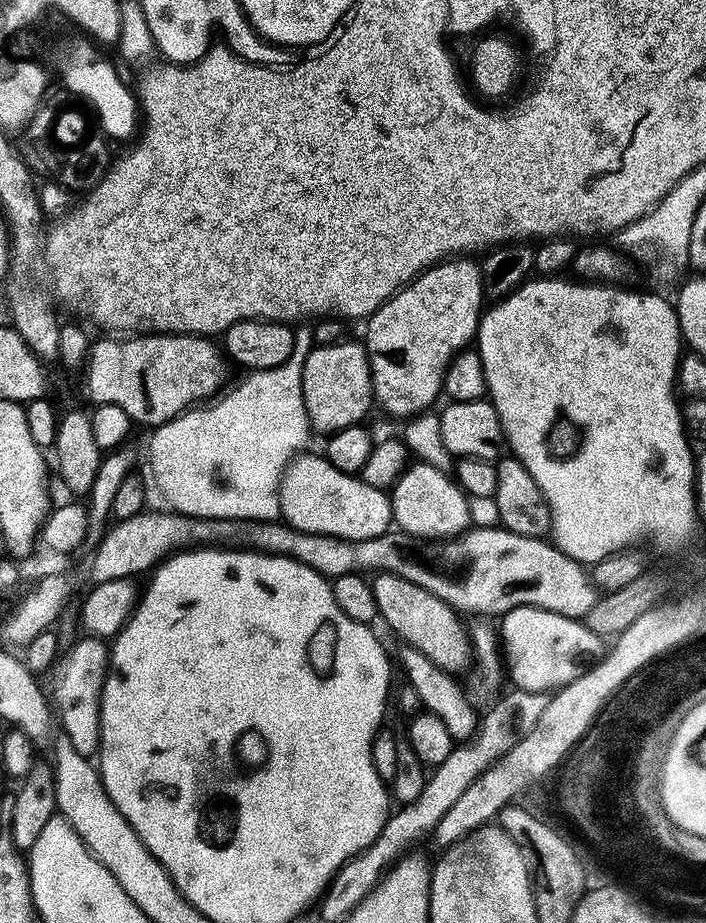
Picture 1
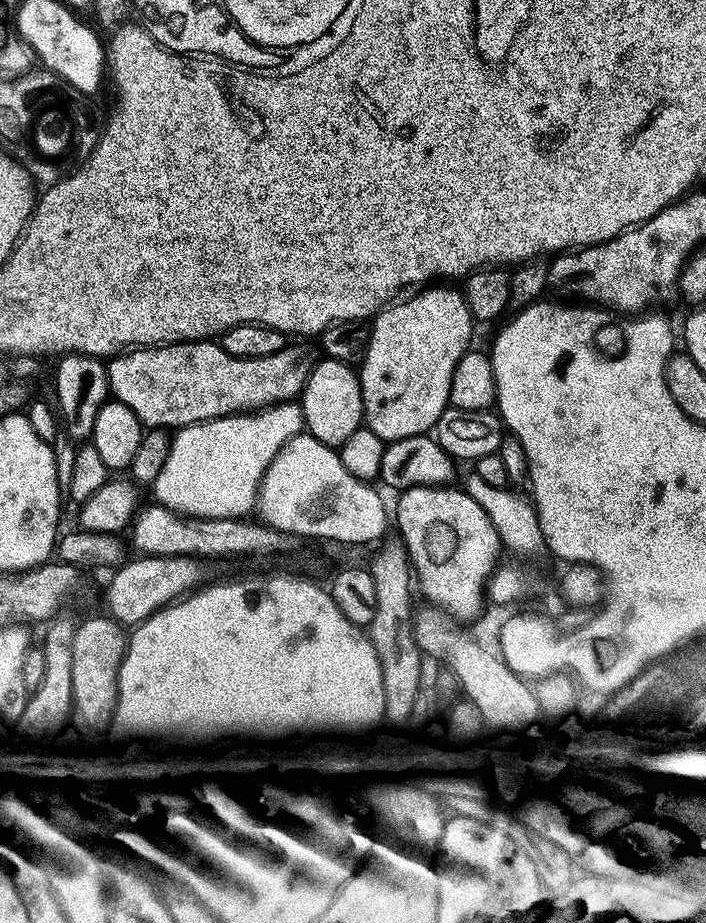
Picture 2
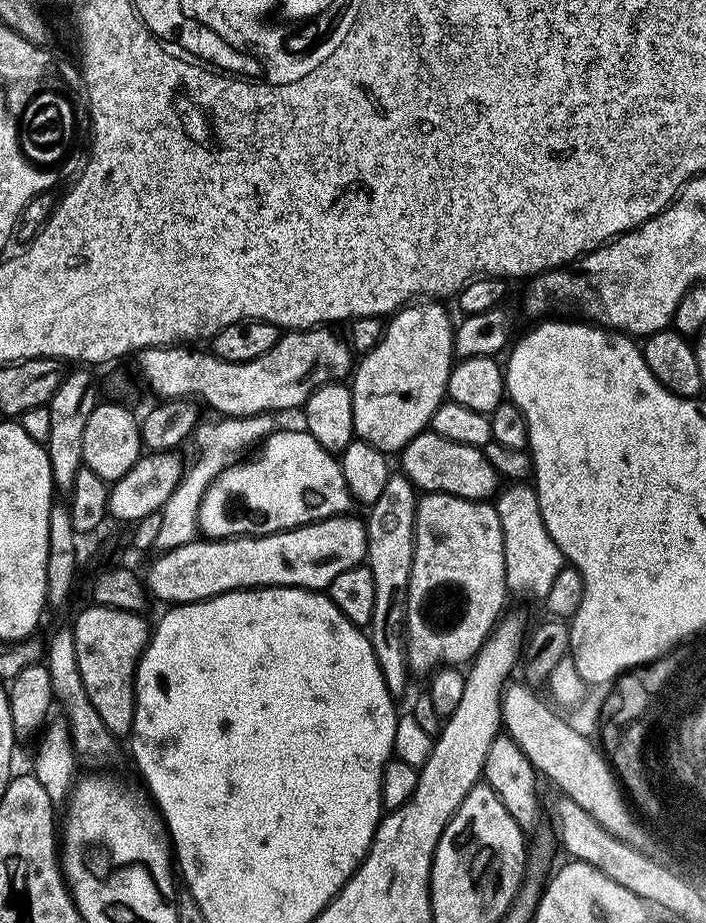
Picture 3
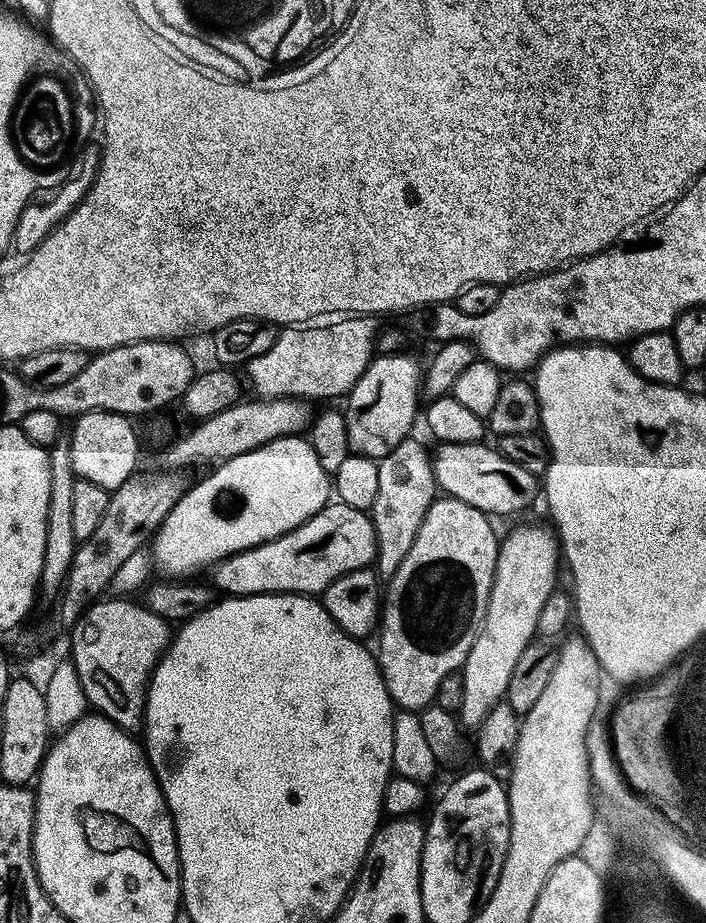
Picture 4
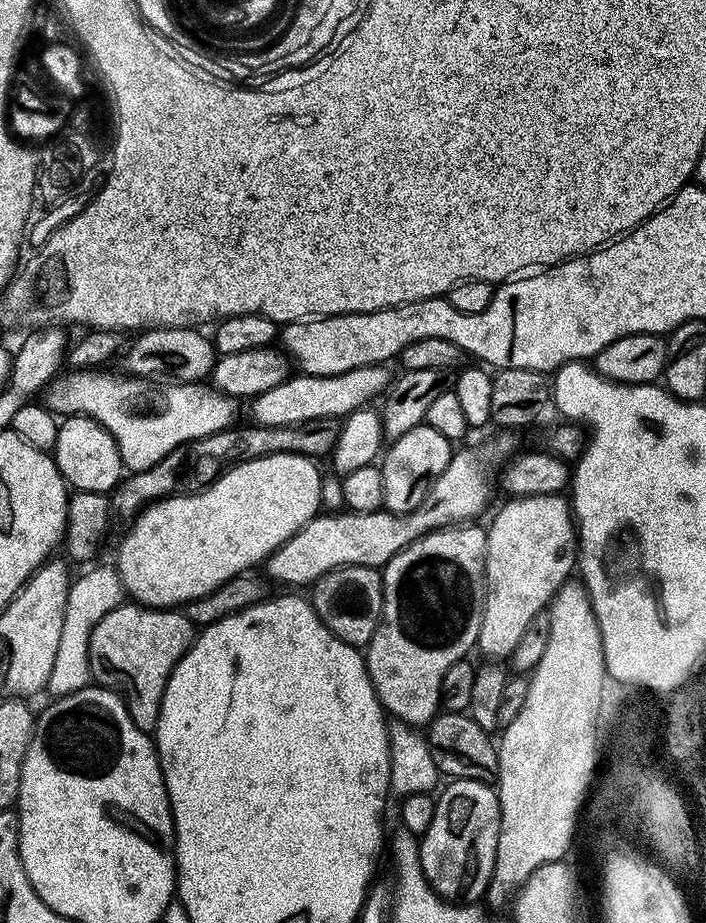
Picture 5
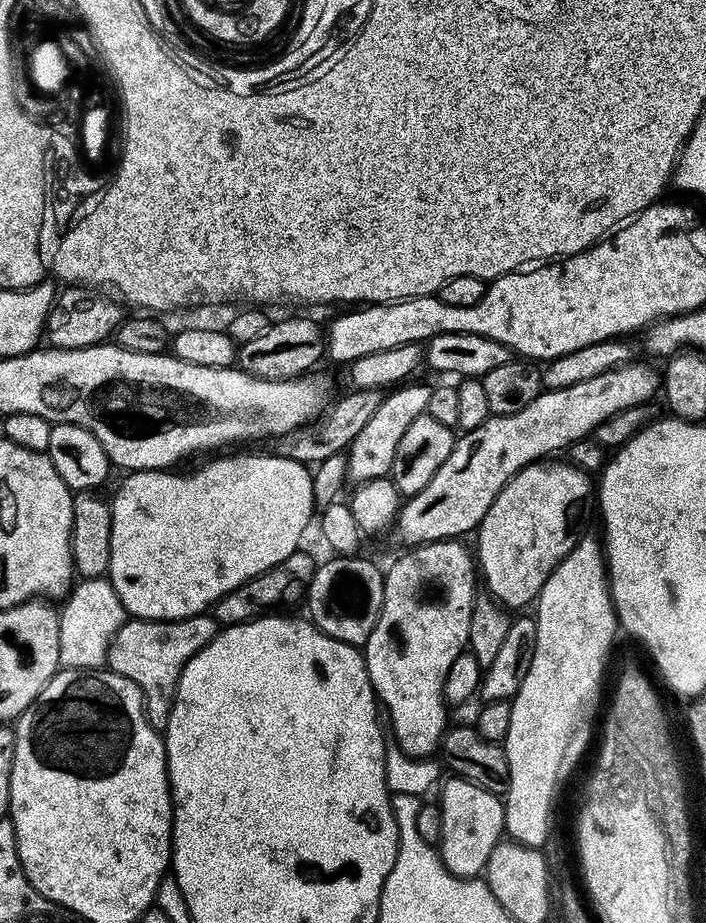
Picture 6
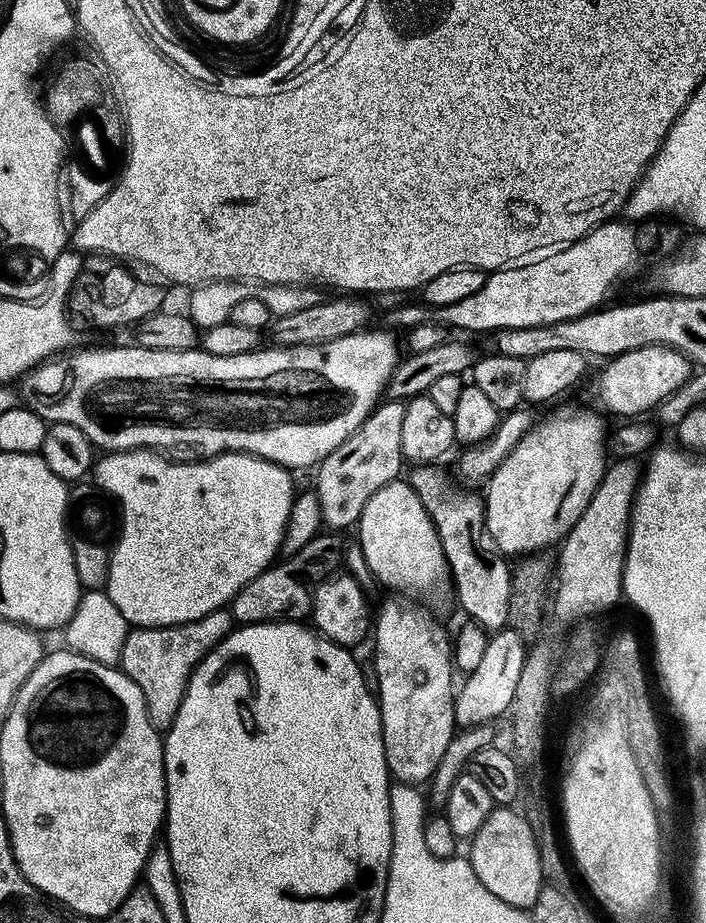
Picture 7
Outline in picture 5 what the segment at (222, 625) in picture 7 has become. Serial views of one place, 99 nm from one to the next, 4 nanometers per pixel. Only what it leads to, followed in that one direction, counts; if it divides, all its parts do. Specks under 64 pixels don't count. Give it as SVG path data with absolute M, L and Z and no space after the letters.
M135 602L120 604L90 633L88 666L91 679L97 685L122 693L134 726L149 734L155 733L166 682L197 635L197 629L183 611L145 608Z

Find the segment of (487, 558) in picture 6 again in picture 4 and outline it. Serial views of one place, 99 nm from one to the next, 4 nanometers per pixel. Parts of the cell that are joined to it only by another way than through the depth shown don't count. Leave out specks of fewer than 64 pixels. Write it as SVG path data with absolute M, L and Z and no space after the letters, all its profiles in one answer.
M524 524L500 540L496 577L492 583L492 593L486 606L484 622L480 625L480 635L474 638L474 646L470 646L470 654L464 660L462 669L464 701L461 702L458 719L465 729L475 729L488 717L490 710L507 697L510 674L514 674L514 666L518 666L518 658L522 658L522 650L526 650L526 646L531 644L537 635L538 618L546 605L546 600L550 598L552 592L557 591L556 571L559 568L562 568L562 549L551 527Z

